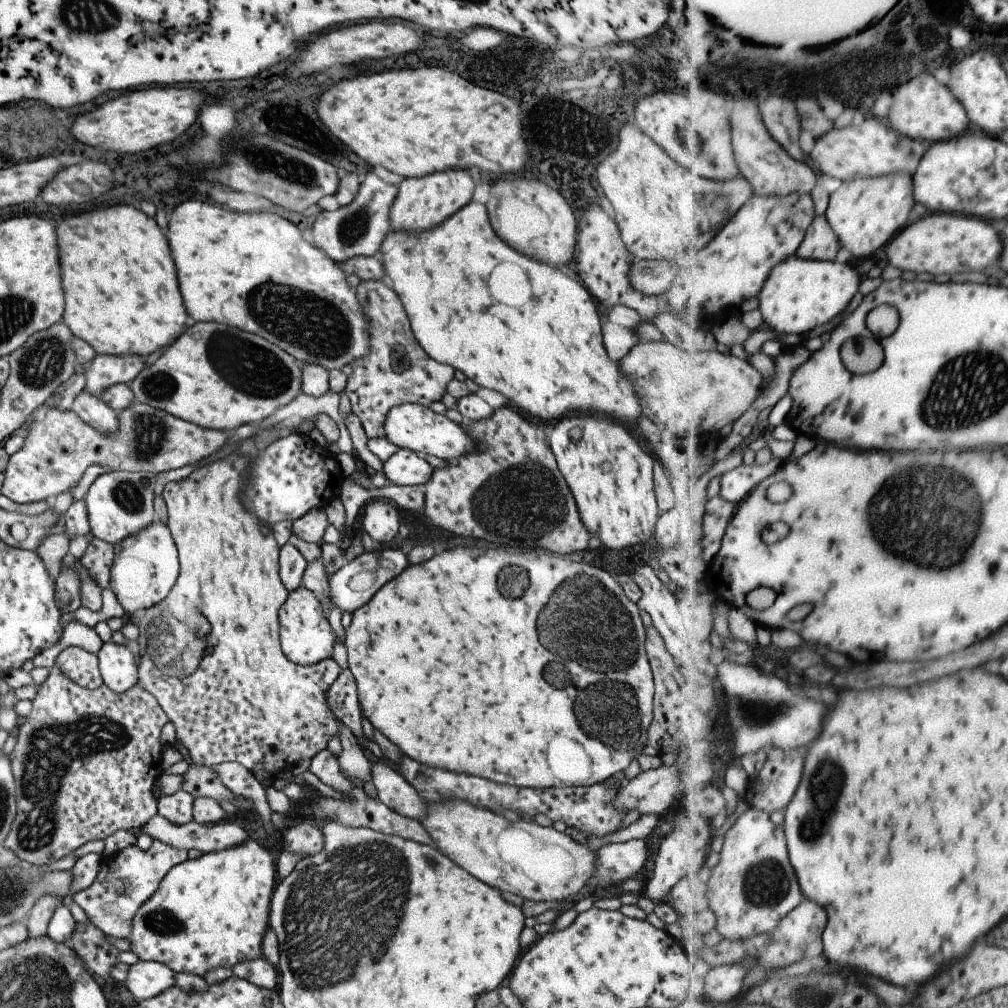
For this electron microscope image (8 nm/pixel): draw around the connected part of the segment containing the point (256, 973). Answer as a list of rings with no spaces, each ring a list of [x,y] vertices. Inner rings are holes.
[[[263,958],[237,963],[232,966],[231,970],[233,976],[246,980],[257,988],[268,991],[277,990],[278,972],[276,967]]]

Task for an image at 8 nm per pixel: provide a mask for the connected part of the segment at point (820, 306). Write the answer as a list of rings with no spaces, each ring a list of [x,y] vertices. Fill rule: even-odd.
[[[795,254],[786,261],[774,266],[770,277],[765,281],[763,290],[758,296],[758,308],[763,313],[766,327],[776,333],[797,334],[801,336],[803,332],[813,330],[819,324],[825,324],[833,320],[837,314],[844,312],[845,308],[851,304],[855,294],[859,292],[859,274],[851,261],[846,263],[835,261],[822,261],[801,258]]]

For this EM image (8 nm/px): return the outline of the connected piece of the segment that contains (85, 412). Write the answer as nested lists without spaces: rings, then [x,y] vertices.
[[[79,391],[71,402],[70,410],[101,434],[116,431],[116,411],[109,408],[99,396]]]

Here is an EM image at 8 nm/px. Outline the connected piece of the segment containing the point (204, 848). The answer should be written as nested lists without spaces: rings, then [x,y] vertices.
[[[155,813],[141,830],[152,840],[187,852],[195,849],[201,854],[220,851],[247,839],[245,827],[238,820],[226,819],[217,824],[202,825],[193,820],[176,825]]]

